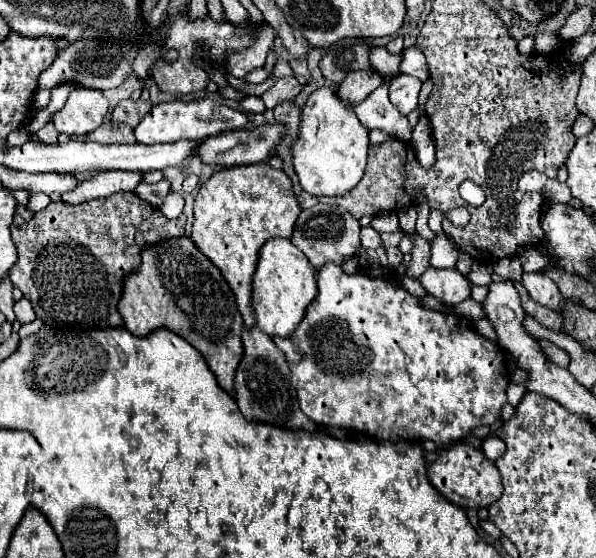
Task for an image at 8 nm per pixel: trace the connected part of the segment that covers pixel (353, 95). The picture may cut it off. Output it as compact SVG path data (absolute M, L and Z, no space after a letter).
M352 71L338 87L338 97L350 105L364 101L376 87L382 85L382 77L376 71Z

